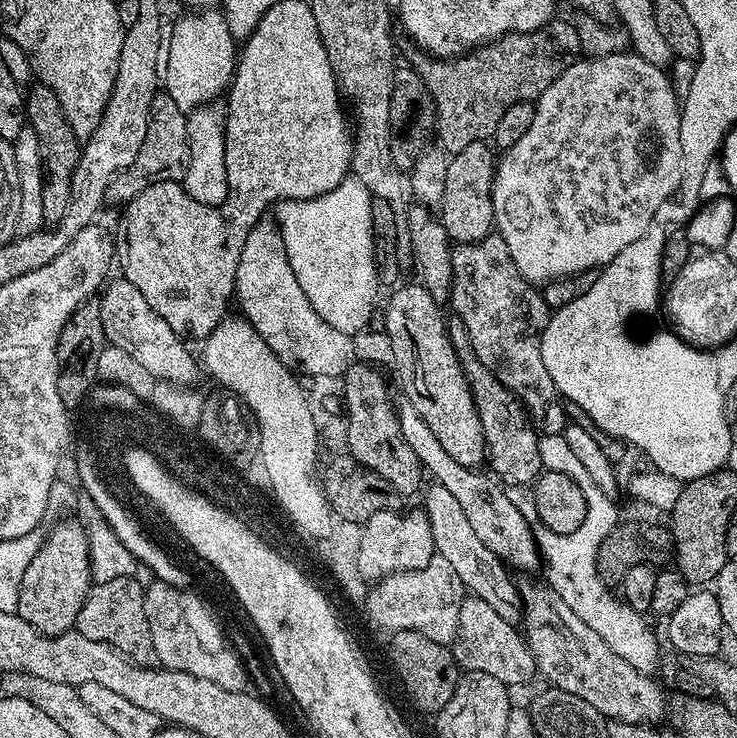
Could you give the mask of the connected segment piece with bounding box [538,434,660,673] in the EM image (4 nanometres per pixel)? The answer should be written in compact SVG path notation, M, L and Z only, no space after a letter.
M563 434L541 435L538 442L538 454L541 465L547 471L566 474L566 478L574 478L574 482L578 482L578 486L586 498L586 518L582 518L582 526L578 526L578 530L574 530L574 534L544 538L548 540L541 539L539 541L542 568L543 571L548 571L548 577L546 577L548 587L557 591L560 589L560 584L578 582L578 588L584 590L584 604L582 604L582 592L580 592L578 604L572 608L574 614L578 614L578 618L582 618L582 622L586 622L586 626L590 626L590 630L595 630L601 636L602 642L606 642L606 646L610 646L610 650L614 650L614 654L626 658L626 662L630 662L630 666L634 666L634 670L651 673L656 659L660 656L660 644L656 641L651 626L644 621L647 619L641 613L635 612L609 585L600 580L598 567L600 543L615 530L621 519L620 512L616 509L615 502L612 501L613 497L604 493L594 484L581 461L570 450Z

